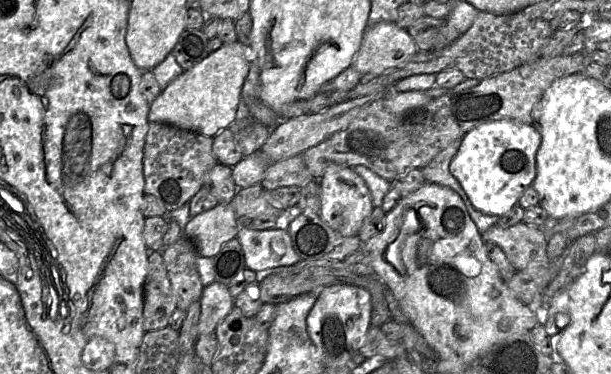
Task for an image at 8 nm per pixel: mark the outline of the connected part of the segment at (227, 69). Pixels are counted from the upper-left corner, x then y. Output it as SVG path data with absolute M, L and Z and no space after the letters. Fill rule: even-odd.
M239 41L223 44L195 67L184 71L150 104L149 122L167 123L208 137L216 136L238 118L241 91L252 56Z

